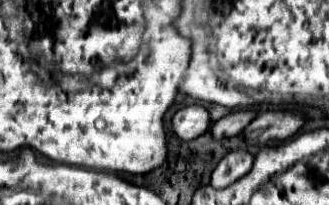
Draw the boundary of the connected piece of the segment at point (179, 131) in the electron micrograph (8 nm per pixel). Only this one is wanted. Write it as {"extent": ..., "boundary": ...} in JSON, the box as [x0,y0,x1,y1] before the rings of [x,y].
{"extent":[172,105,210,141],"boundary":[[[200,105],[184,107],[184,109],[176,111],[172,117],[172,129],[184,141],[192,141],[192,139],[200,137],[202,133],[208,131],[208,127],[210,127],[208,111]]]}

